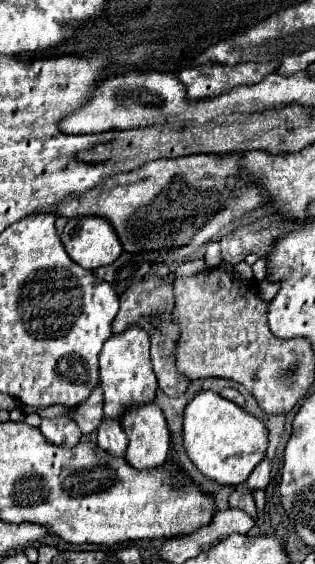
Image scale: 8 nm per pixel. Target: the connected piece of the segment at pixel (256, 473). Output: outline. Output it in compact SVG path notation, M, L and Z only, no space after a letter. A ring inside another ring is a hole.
M263 458L251 472L251 476L247 480L247 488L265 488L269 484L269 472L271 472L269 458Z

